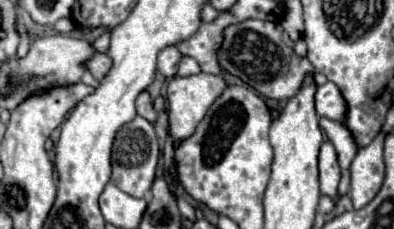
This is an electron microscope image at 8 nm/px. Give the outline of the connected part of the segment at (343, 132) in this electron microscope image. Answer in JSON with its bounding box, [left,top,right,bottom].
[319,117,359,197]

